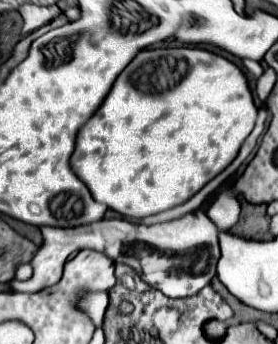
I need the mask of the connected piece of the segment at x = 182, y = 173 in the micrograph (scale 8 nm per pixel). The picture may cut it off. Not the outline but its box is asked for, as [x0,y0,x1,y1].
[71,47,257,217]

